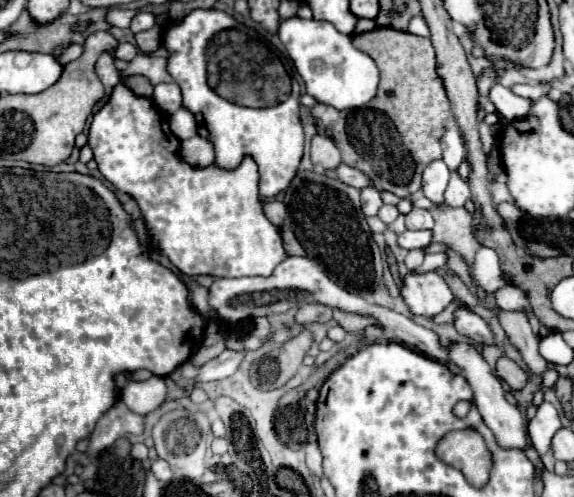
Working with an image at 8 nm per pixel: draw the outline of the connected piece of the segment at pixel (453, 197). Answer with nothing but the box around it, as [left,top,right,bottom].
[444,173,470,207]

